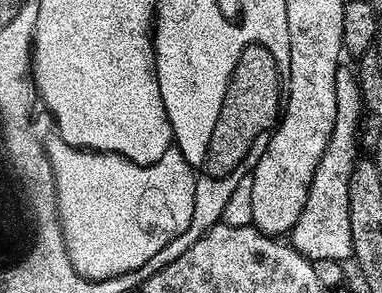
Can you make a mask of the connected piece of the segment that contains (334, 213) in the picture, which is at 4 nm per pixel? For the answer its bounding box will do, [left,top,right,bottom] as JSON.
[288,70,361,262]

